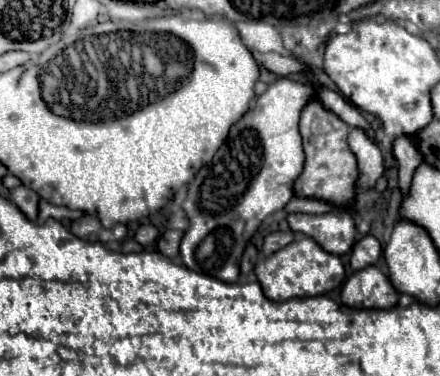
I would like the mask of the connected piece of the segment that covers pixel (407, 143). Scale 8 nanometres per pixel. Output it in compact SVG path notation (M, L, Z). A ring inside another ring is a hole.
M400 135L394 139L394 157L398 163L398 175L400 175L400 189L402 193L408 193L410 187L410 177L414 175L416 167L422 163L422 155L418 153L414 145L414 137L410 135Z

